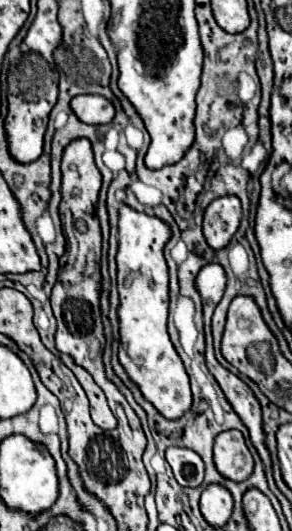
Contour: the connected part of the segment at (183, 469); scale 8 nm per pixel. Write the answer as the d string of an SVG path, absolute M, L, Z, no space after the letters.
M171 446L167 448L165 458L171 464L175 480L181 486L201 486L203 484L205 466L199 454L195 454L193 450L181 448L181 446Z

